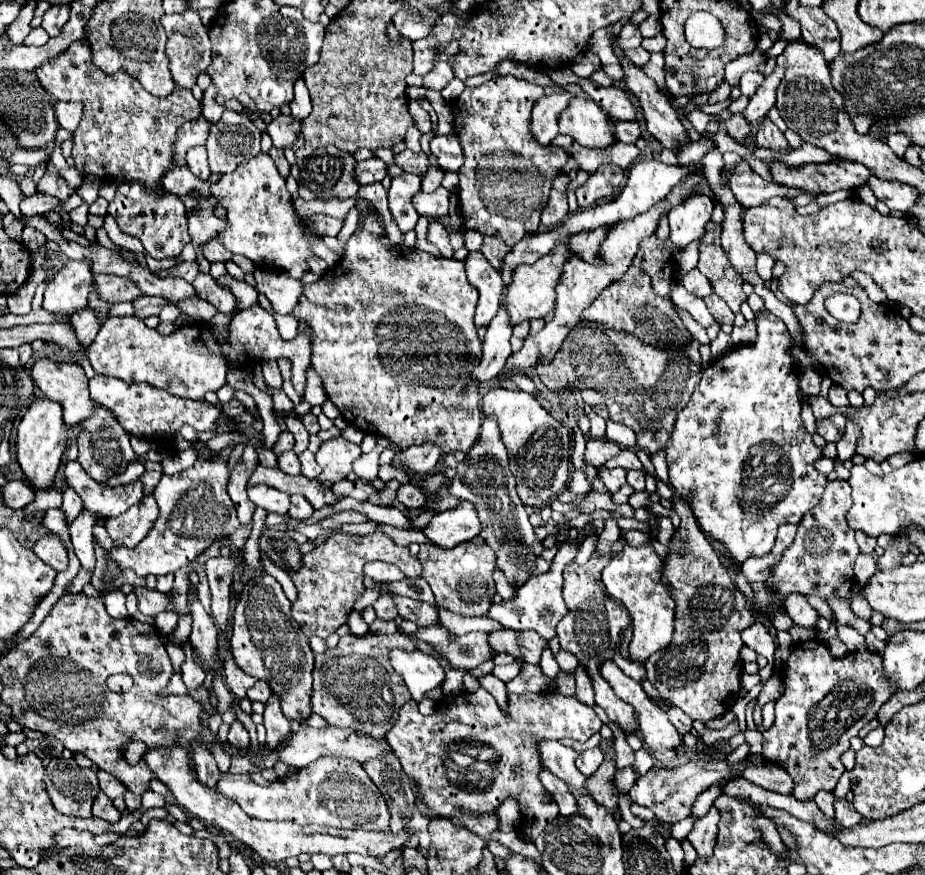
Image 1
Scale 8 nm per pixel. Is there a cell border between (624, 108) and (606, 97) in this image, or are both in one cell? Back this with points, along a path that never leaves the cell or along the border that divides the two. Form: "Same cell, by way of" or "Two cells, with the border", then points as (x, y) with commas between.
Same cell, by way of (617, 99)

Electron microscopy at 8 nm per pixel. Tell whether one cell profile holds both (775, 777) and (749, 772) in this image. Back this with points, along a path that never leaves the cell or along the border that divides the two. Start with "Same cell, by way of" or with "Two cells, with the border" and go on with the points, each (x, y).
Same cell, by way of (762, 773)

